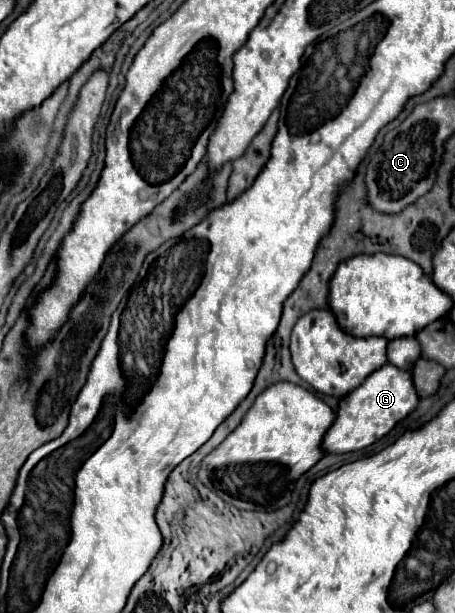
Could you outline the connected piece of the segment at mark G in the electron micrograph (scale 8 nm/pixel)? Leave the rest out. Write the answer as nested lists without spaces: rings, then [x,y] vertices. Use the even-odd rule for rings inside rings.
[[[386,363],[380,371],[372,373],[356,391],[352,391],[340,401],[336,421],[328,429],[322,449],[326,453],[348,453],[364,449],[388,435],[394,429],[394,425],[406,419],[416,407],[418,393],[414,389],[412,373]]]

